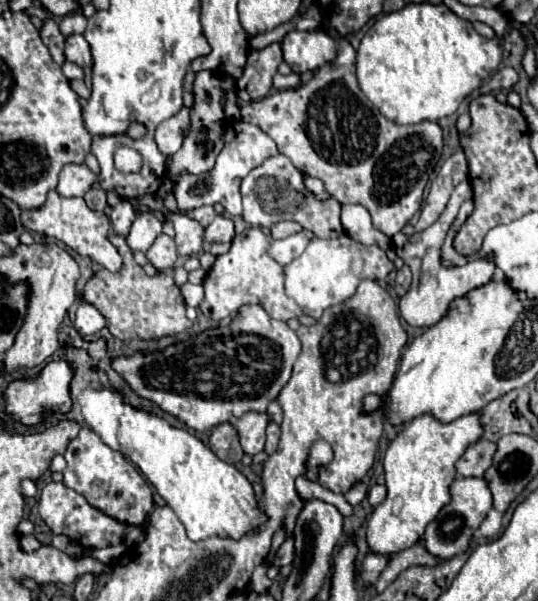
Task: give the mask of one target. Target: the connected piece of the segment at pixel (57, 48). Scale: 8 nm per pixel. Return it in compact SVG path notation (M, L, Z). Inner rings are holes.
M47 18L43 20L43 26L41 26L41 40L45 42L45 46L49 48L53 60L57 64L63 64L65 62L65 56L63 56L63 48L65 48L65 36L59 32L59 26L55 20Z

